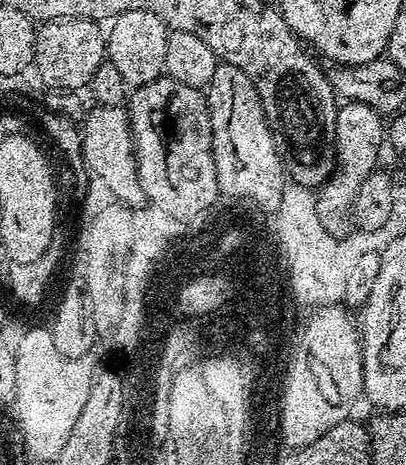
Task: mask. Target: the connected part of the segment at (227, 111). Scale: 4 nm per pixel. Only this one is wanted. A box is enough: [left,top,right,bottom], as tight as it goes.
[206,64,280,205]

